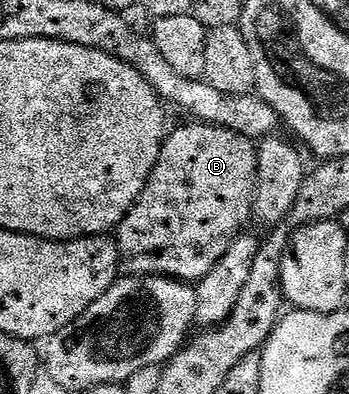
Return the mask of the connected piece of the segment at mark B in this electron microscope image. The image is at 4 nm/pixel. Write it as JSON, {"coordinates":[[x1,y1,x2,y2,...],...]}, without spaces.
{"coordinates":[[190,123,183,124,180,128,173,129,172,132,170,129,166,133,159,150,159,158,155,162,155,168,151,171,151,177,147,179,147,184,143,187,143,192,140,196,135,199,133,207,127,211,126,216,123,217,123,221,119,223,117,229,117,247,121,253,122,263,127,268,126,271,128,273,138,274,140,277,170,276,184,282,198,282,203,279,205,274,209,274,209,270,213,270,213,266,225,254,225,250,240,231,239,223,243,220,243,212,245,216,245,209,248,207,249,197,253,187,253,177,255,175,255,144,248,136,237,134,228,128,220,128,218,124]]}

